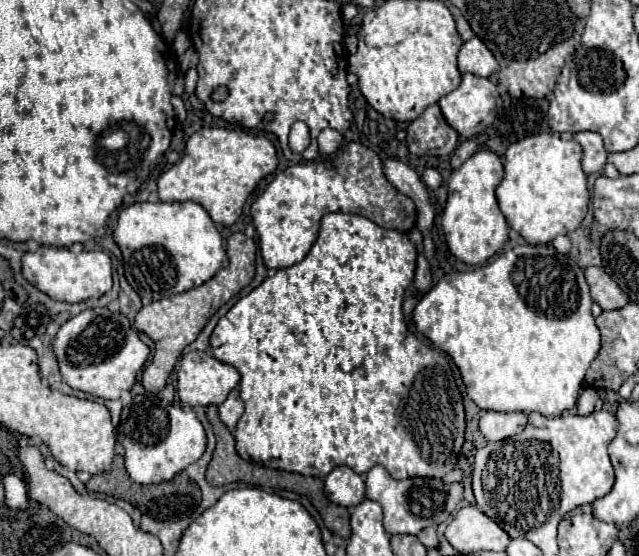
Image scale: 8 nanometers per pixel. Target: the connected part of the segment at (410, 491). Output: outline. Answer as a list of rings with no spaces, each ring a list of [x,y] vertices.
[[[376,465],[366,473],[366,497],[380,503],[380,507],[384,509],[384,529],[390,535],[402,535],[402,533],[416,535],[424,527],[430,525],[436,527],[462,501],[462,493],[464,489],[460,483],[444,485],[438,479],[422,479],[422,477],[406,481],[392,479],[382,465]]]

